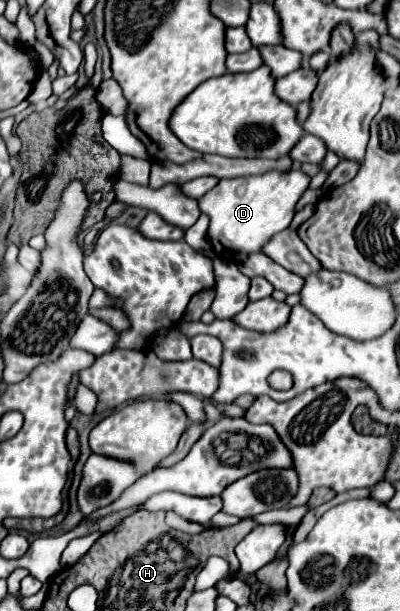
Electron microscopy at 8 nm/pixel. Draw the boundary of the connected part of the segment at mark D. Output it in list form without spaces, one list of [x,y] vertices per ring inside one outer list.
[[[268,171],[262,175],[248,175],[238,179],[220,179],[198,205],[210,217],[208,241],[218,257],[240,263],[246,255],[262,249],[264,243],[278,231],[286,229],[294,217],[294,205],[308,189],[310,177],[302,171]]]

